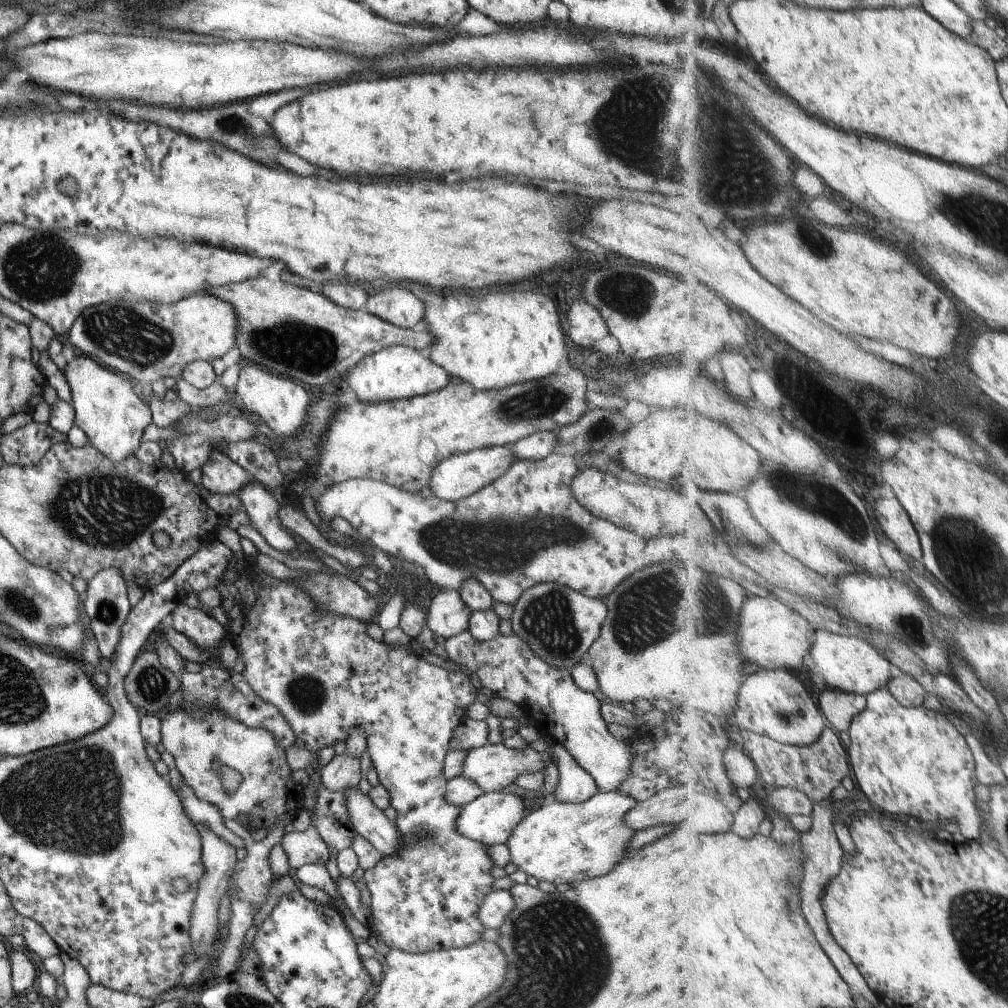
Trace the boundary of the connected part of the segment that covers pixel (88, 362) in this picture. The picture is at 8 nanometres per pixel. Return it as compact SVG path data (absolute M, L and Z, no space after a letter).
M81 354L76 357L68 356L61 374L67 383L69 397L71 396L70 405L74 408L74 424L87 435L90 445L112 461L124 460L126 456L133 454L140 443L141 433L151 423L151 413L149 407L131 390L133 382L129 377L101 366L91 357Z

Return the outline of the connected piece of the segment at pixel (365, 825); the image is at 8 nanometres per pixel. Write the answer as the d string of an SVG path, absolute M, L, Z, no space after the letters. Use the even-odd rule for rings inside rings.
M357 787L344 790L346 817L355 834L370 842L381 856L392 855L398 849L399 833L394 824Z

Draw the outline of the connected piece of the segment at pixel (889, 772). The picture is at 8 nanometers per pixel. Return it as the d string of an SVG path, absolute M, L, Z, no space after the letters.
M888 687L866 695L868 708L853 717L848 730L850 745L848 757L854 775L862 792L882 810L891 814L909 814L915 819L929 822L954 822L959 824L959 832L967 839L981 839L985 832L983 812L977 808L977 774L975 774L975 758L969 748L965 736L955 728L955 724L945 713L935 712L920 707L906 707Z

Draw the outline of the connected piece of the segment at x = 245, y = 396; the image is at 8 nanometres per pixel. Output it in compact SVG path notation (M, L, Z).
M256 365L241 367L234 392L243 407L255 412L262 422L280 436L293 436L303 426L309 399L305 390L287 377L281 377Z

